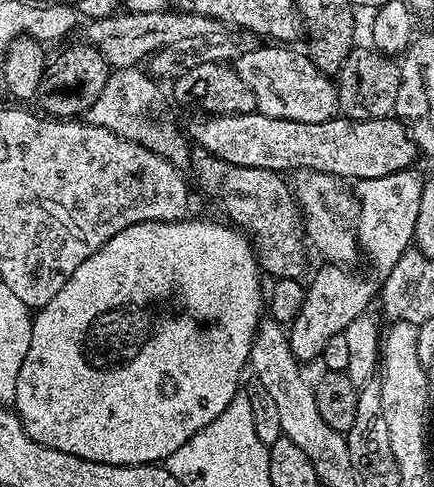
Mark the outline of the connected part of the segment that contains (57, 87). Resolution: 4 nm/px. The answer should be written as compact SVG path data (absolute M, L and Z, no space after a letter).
M65 44L63 46L65 49L53 61L51 58L47 62L44 77L36 91L36 97L41 105L39 108L56 119L79 118L96 102L98 95L102 95L102 87L106 87L108 82L110 72L108 60L92 45L79 44Z

